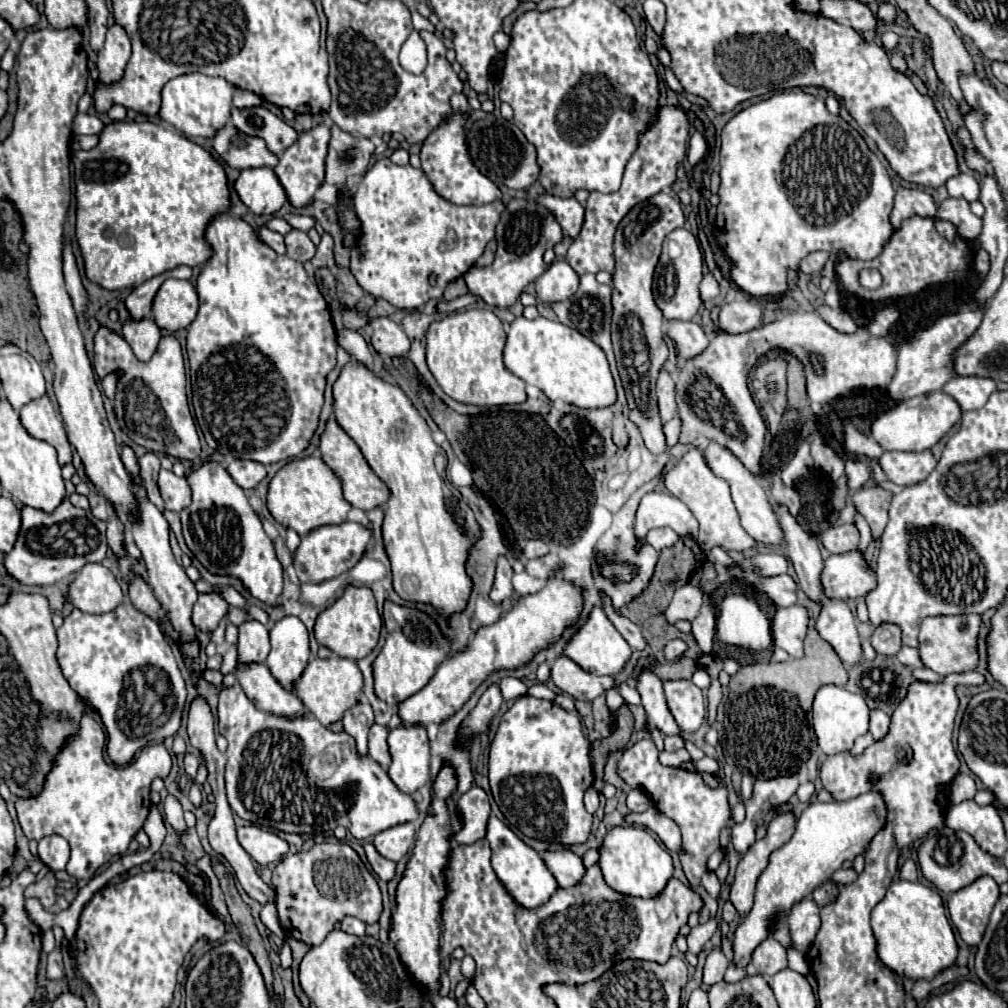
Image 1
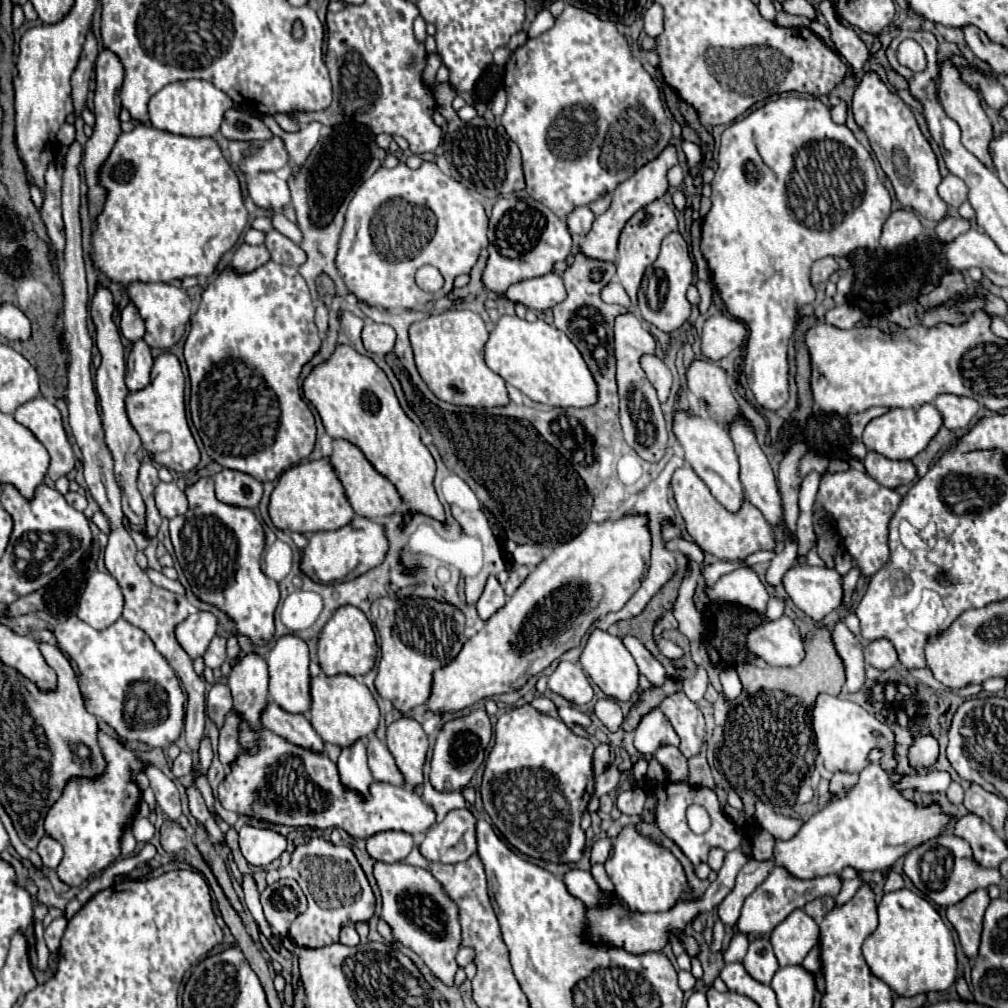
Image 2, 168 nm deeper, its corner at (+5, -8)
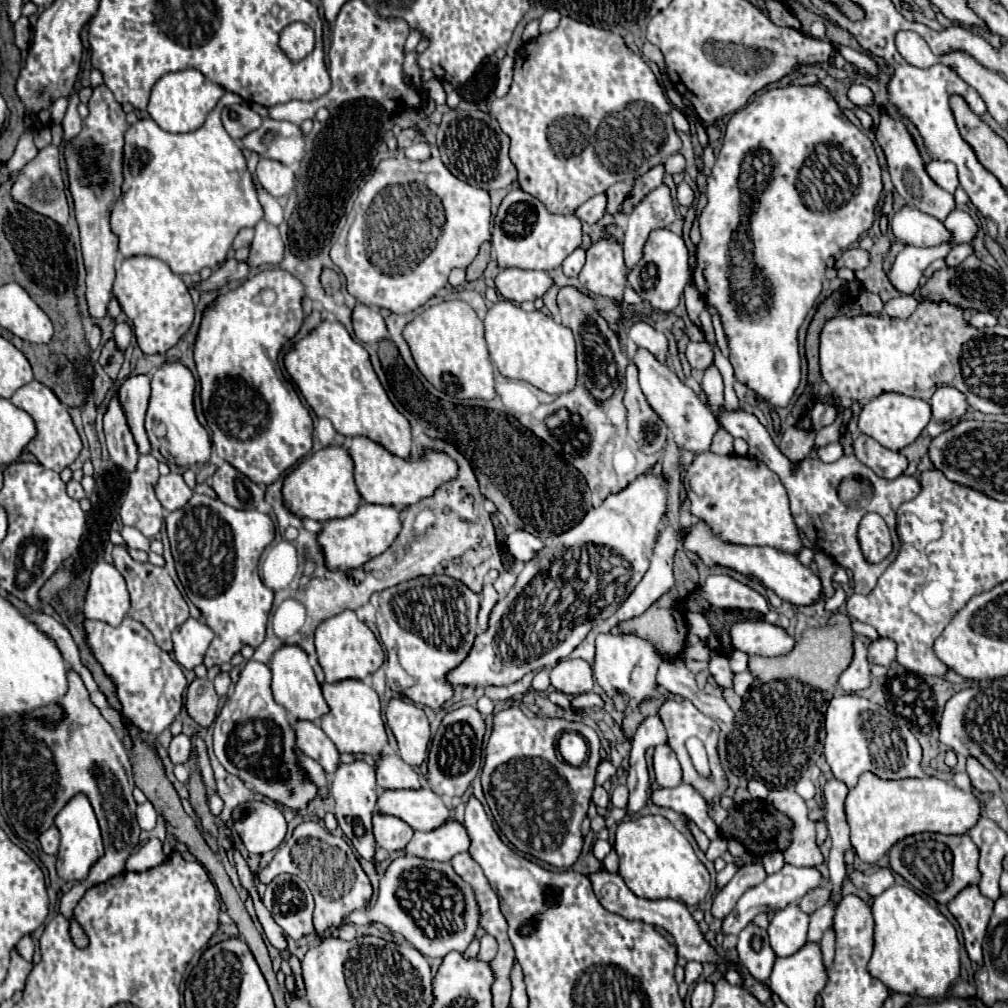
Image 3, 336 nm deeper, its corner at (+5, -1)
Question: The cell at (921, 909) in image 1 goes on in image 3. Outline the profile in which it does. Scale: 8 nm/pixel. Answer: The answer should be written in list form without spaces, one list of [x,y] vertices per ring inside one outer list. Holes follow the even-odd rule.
[[[892,885],[882,895],[878,895],[872,903],[874,913],[874,953],[868,963],[868,971],[872,977],[880,979],[890,991],[918,995],[918,997],[942,997],[948,987],[960,975],[960,943],[956,937],[954,925],[928,901],[916,895],[912,889],[904,885]]]

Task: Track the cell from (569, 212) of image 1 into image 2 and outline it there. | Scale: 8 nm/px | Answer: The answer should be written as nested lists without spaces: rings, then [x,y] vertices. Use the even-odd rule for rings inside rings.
[[[580,206],[574,212],[570,212],[570,216],[566,218],[566,226],[568,226],[570,234],[584,236],[584,234],[588,234],[592,220],[594,220],[594,214],[586,206]]]

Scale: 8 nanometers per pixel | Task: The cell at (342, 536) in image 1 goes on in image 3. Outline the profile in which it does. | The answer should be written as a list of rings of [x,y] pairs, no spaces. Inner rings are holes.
[[[362,503],[354,515],[326,521],[318,535],[318,543],[324,549],[326,565],[330,569],[348,571],[348,569],[362,567],[372,557],[384,553],[398,537],[400,529],[402,529],[402,521],[400,521],[400,511],[396,507]]]

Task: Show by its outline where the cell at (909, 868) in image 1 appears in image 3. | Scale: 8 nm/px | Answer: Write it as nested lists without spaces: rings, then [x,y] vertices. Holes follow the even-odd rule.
[[[886,867],[886,869],[878,869],[876,873],[872,875],[864,875],[864,873],[850,873],[850,879],[856,887],[864,889],[870,897],[878,897],[882,891],[886,891],[890,885],[894,885],[894,875],[892,871]]]

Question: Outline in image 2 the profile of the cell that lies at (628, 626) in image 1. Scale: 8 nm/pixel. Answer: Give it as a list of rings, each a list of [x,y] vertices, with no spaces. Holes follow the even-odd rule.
[[[624,636],[622,642],[626,644],[628,652],[634,656],[638,668],[640,668],[640,674],[644,674],[654,686],[660,686],[664,680],[666,680],[666,672],[664,672],[664,666],[644,648],[644,644],[634,638],[634,636]]]

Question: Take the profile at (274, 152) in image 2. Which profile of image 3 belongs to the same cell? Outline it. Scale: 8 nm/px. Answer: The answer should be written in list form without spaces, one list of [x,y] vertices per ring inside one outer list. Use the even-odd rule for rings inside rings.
[[[266,117],[262,127],[242,139],[244,147],[256,151],[260,157],[276,159],[284,165],[296,165],[304,157],[304,133],[290,121],[276,121]]]

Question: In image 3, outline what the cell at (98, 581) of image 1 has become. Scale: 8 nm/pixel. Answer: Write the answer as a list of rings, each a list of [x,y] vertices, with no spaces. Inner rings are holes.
[[[102,561],[92,569],[90,587],[86,593],[84,615],[92,621],[104,621],[112,627],[120,625],[130,609],[130,595],[122,573]]]

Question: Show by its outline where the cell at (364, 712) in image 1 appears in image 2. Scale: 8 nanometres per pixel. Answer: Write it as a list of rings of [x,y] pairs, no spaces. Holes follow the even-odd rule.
[[[362,738],[356,740],[352,746],[342,748],[342,754],[338,758],[338,770],[346,788],[362,794],[368,792],[372,774],[366,764],[366,744]]]

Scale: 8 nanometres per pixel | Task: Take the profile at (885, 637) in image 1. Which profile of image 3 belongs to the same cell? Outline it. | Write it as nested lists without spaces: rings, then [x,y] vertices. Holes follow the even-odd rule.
[[[878,639],[872,641],[868,647],[868,661],[874,665],[890,667],[890,663],[896,659],[896,645],[890,639]]]

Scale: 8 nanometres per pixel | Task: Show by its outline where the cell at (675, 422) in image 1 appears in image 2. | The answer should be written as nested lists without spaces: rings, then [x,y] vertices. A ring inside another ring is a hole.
[[[672,232],[662,240],[662,250],[656,258],[656,262],[646,268],[640,290],[638,290],[638,308],[640,308],[640,316],[656,326],[662,332],[672,334],[674,330],[678,330],[684,322],[688,322],[690,314],[692,314],[692,304],[686,298],[686,290],[692,284],[692,272],[694,272],[694,264],[688,252],[688,244],[686,240],[678,234]]]

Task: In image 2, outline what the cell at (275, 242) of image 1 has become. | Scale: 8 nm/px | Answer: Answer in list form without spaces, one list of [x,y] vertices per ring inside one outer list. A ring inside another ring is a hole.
[[[242,244],[234,258],[232,258],[232,268],[236,272],[250,272],[262,264],[266,264],[270,260],[270,252],[268,248],[262,244],[262,246],[250,246],[250,244]]]

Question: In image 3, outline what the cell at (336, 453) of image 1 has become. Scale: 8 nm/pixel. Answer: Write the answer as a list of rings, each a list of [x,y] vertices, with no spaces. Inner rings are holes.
[[[354,437],[350,441],[348,453],[354,461],[356,487],[362,499],[378,505],[392,505],[404,509],[424,497],[432,497],[444,483],[456,479],[458,475],[458,463],[450,455],[428,447],[418,455],[410,455],[410,459],[402,459],[368,437]]]

